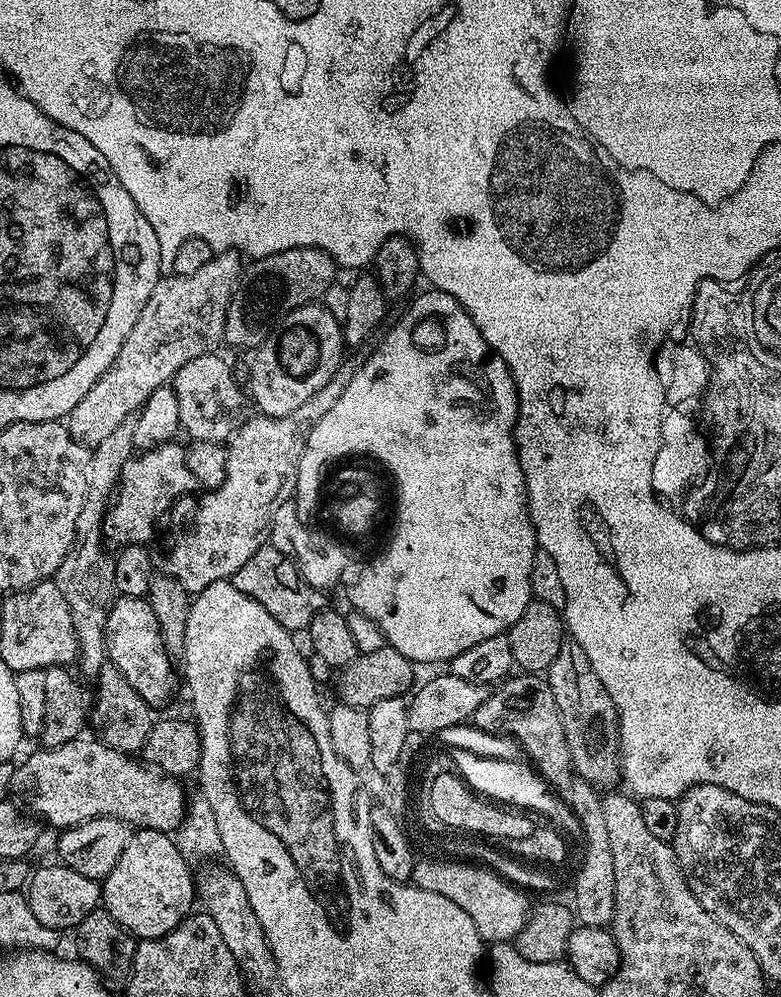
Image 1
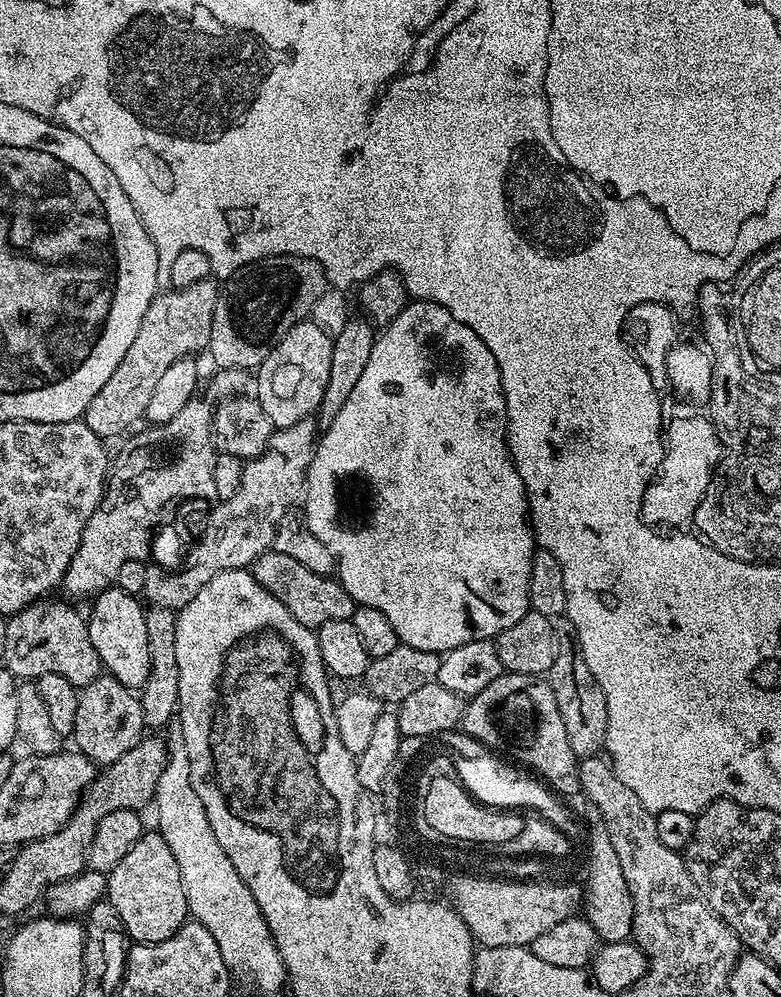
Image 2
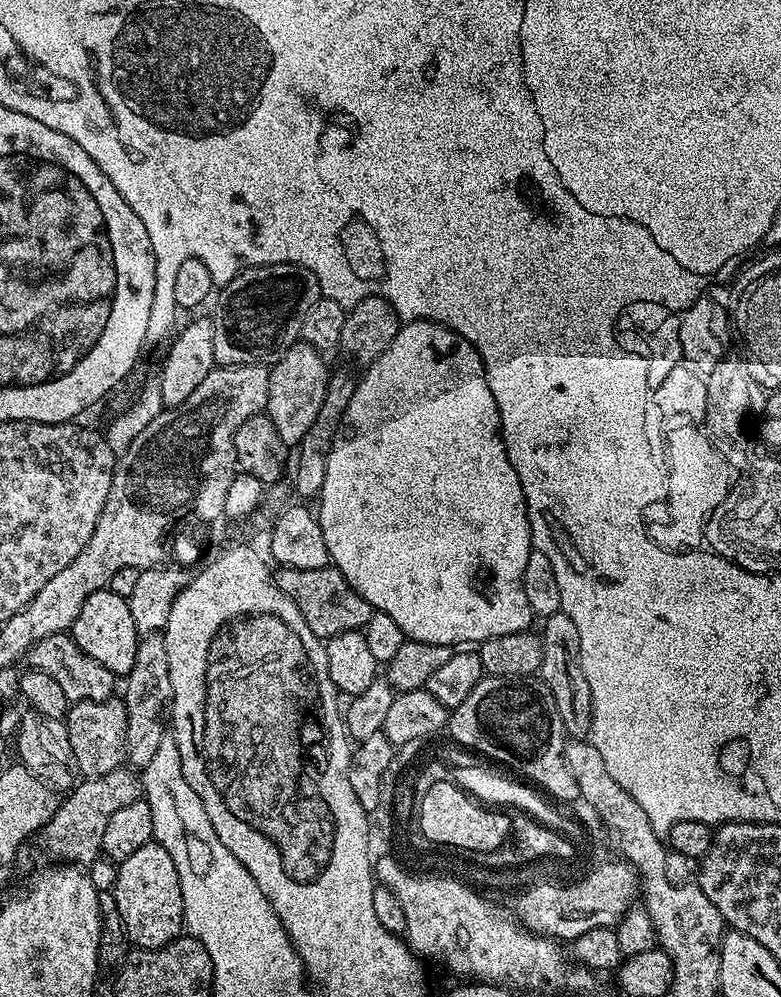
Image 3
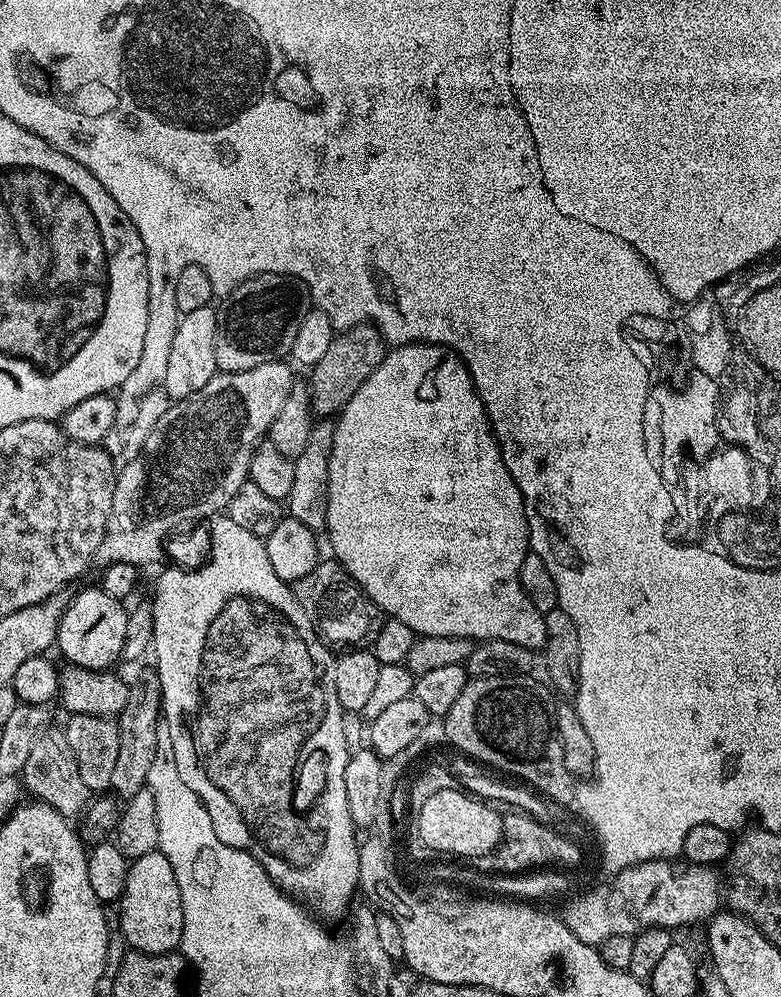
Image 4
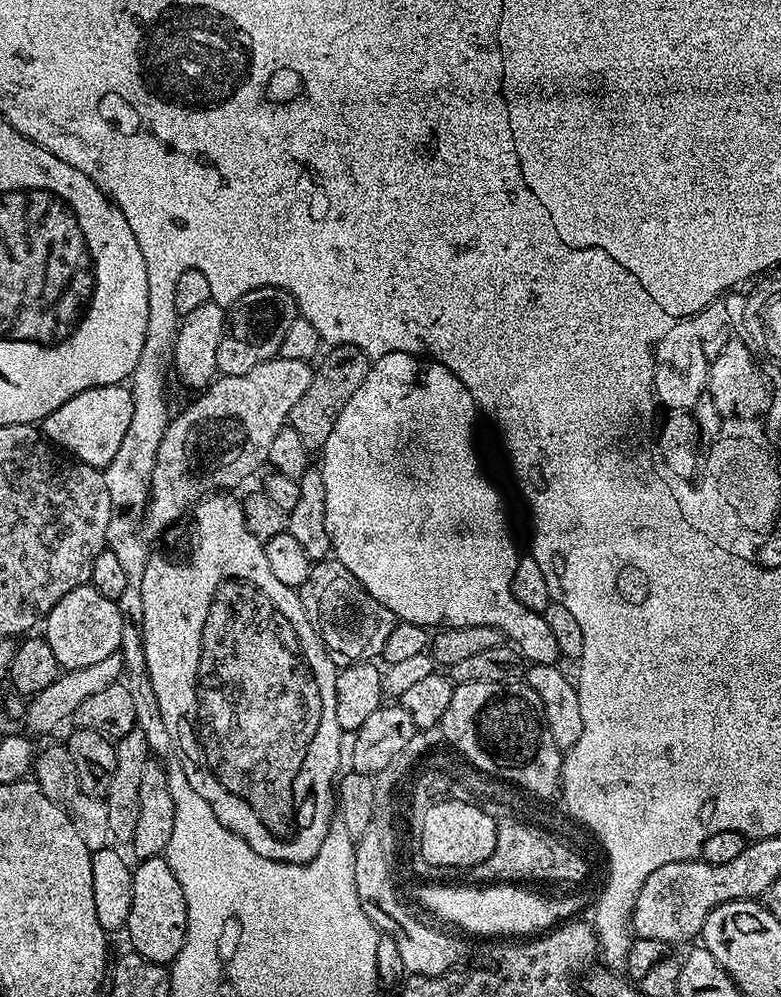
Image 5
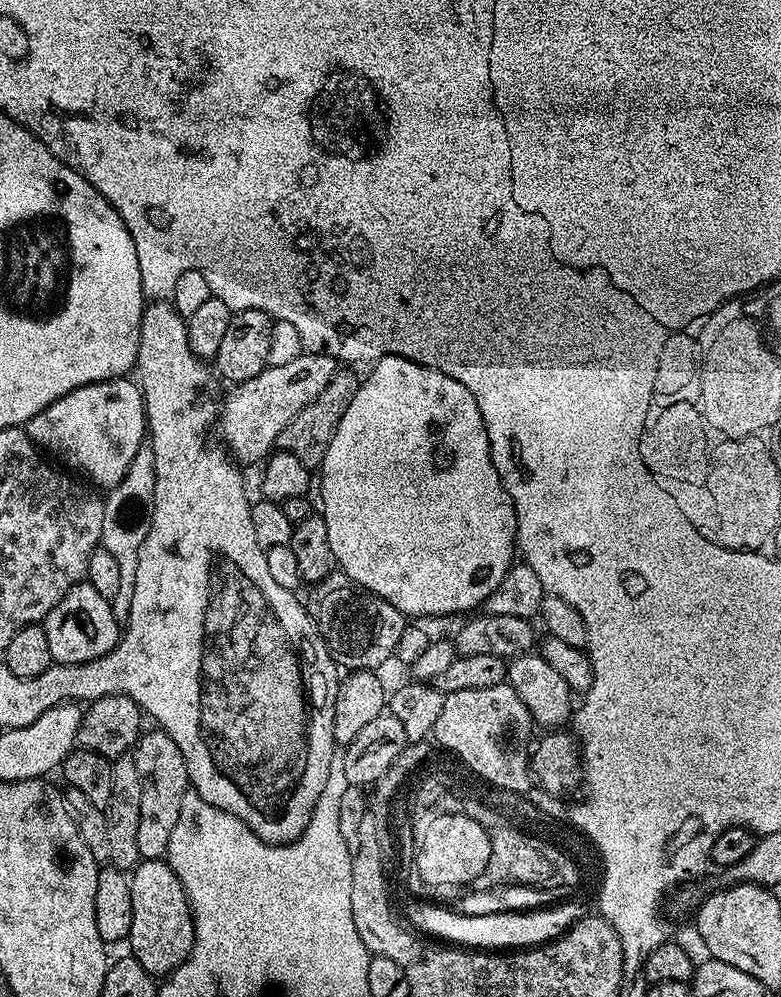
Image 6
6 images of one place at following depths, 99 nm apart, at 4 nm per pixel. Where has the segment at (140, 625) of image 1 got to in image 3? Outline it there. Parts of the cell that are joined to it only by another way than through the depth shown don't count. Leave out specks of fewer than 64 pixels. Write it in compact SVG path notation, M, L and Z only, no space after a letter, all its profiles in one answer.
M107 590L95 592L86 598L82 610L78 610L78 618L74 618L70 635L83 652L90 654L94 662L102 662L102 666L106 666L106 670L113 672L117 678L127 677L134 666L134 654L141 640L136 633L127 599Z

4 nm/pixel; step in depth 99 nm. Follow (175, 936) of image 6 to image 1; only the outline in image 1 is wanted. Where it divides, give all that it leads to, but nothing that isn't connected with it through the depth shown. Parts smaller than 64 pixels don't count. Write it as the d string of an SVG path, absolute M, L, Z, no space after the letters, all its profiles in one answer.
M142 828L133 831L122 858L102 882L102 906L124 929L140 940L156 940L174 930L193 911L198 888L189 861L169 833Z

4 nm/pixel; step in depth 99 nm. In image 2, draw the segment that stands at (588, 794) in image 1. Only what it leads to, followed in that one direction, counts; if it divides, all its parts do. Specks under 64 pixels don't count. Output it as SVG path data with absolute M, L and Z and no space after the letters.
M595 806L588 809L587 827L592 827L592 837L588 840L588 881L582 884L582 915L594 926L597 937L603 943L613 944L629 939L634 922L634 900L630 886L626 886L626 877L622 875L622 865L618 863L618 854L614 854L614 845L610 843L610 834L606 834L602 818Z

